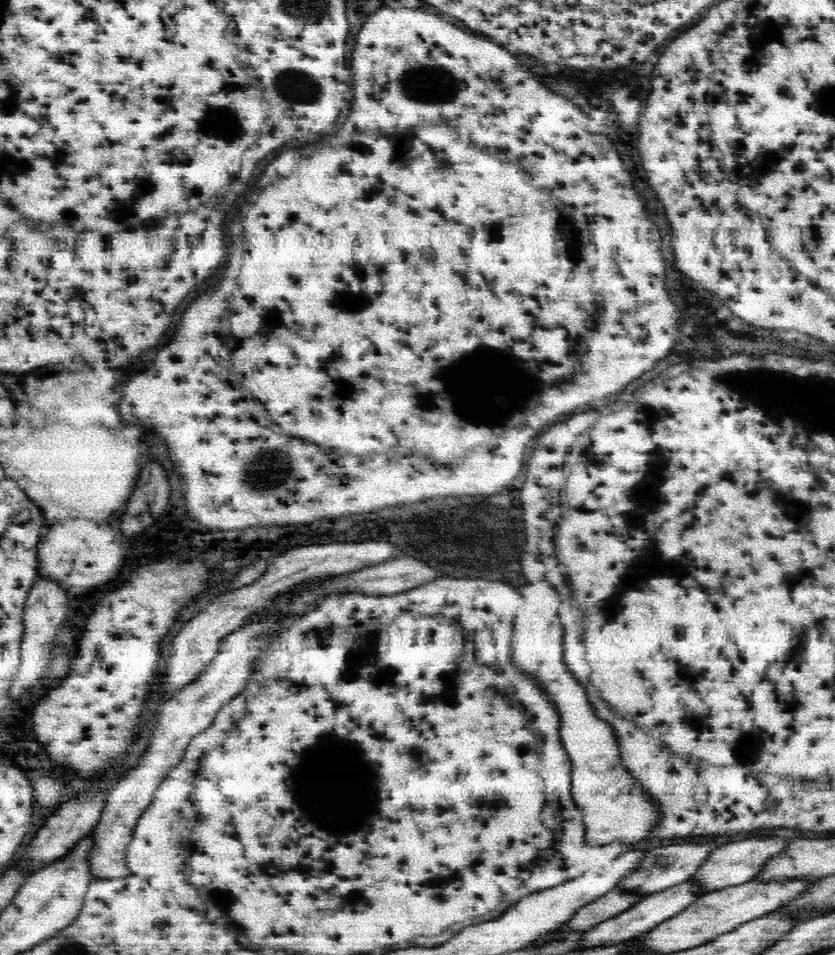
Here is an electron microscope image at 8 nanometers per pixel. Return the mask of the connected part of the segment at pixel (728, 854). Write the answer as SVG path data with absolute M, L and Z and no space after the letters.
M778 836L754 838L746 837L745 839L729 842L715 848L706 858L707 862L698 867L698 872L690 878L690 881L696 881L698 887L704 891L704 894L726 888L727 886L738 886L745 882L751 881L762 866L766 865L771 859L780 854L782 850L788 848L790 840L782 839Z

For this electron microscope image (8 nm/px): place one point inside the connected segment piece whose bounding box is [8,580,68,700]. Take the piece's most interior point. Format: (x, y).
(47, 604)

